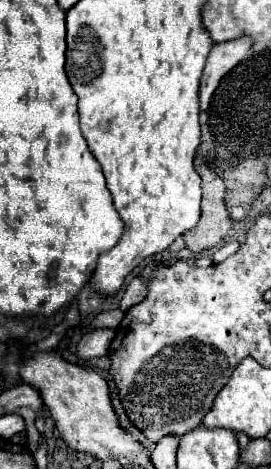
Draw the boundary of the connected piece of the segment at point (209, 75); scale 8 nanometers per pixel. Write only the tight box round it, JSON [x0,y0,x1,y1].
[199,36,253,110]

